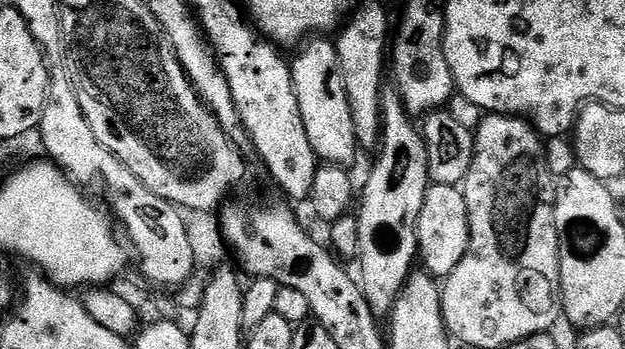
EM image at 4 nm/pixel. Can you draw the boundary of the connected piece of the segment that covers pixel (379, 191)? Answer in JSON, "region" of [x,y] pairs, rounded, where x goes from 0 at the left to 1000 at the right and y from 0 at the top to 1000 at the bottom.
{"region":[[[614,249],[613,390],[603,427],[606,450],[587,519],[578,527],[578,570],[571,585],[571,673],[578,679],[571,799],[590,877],[606,911],[624,908],[626,880],[666,765],[670,728],[667,636],[674,625],[680,556],[691,524],[677,381],[658,344],[662,344],[659,324],[645,301],[637,252]]]}

